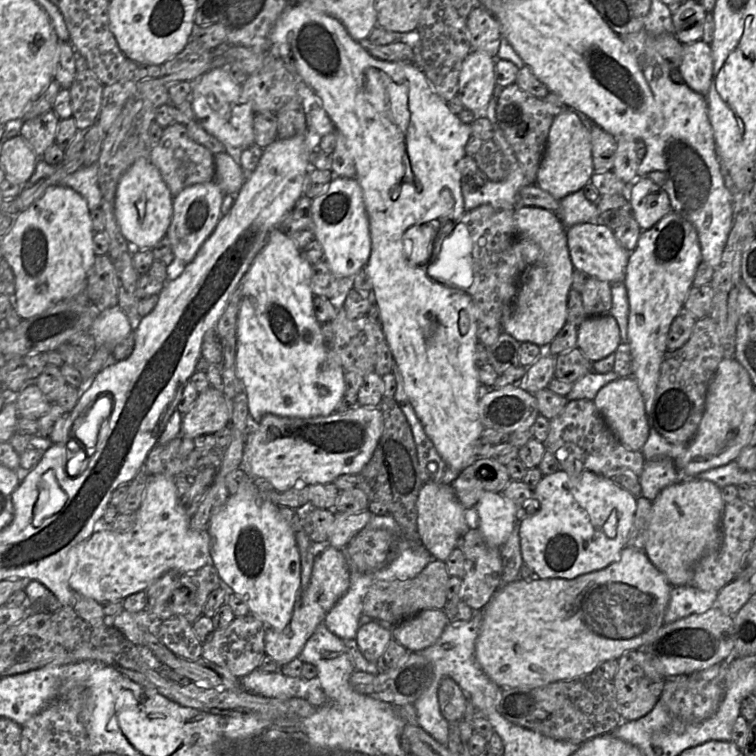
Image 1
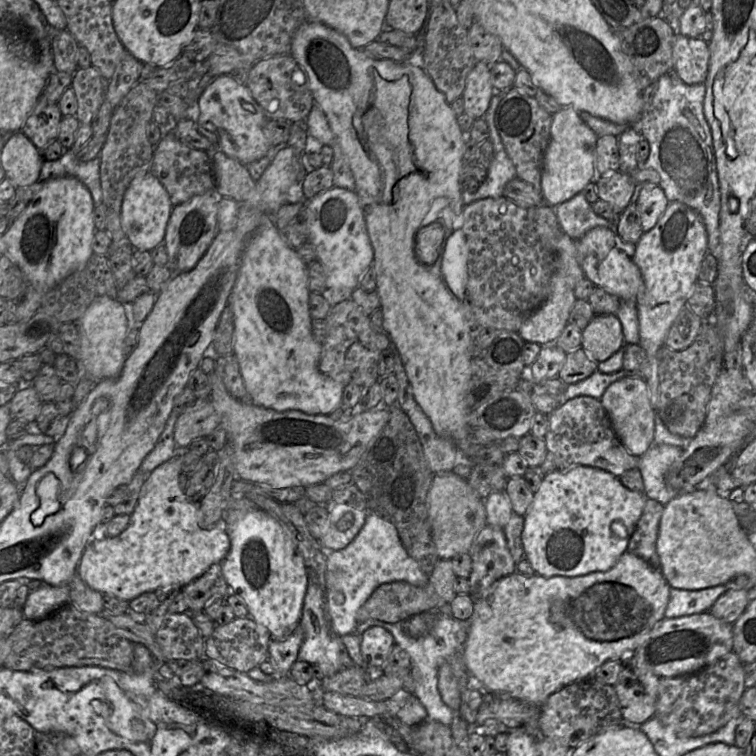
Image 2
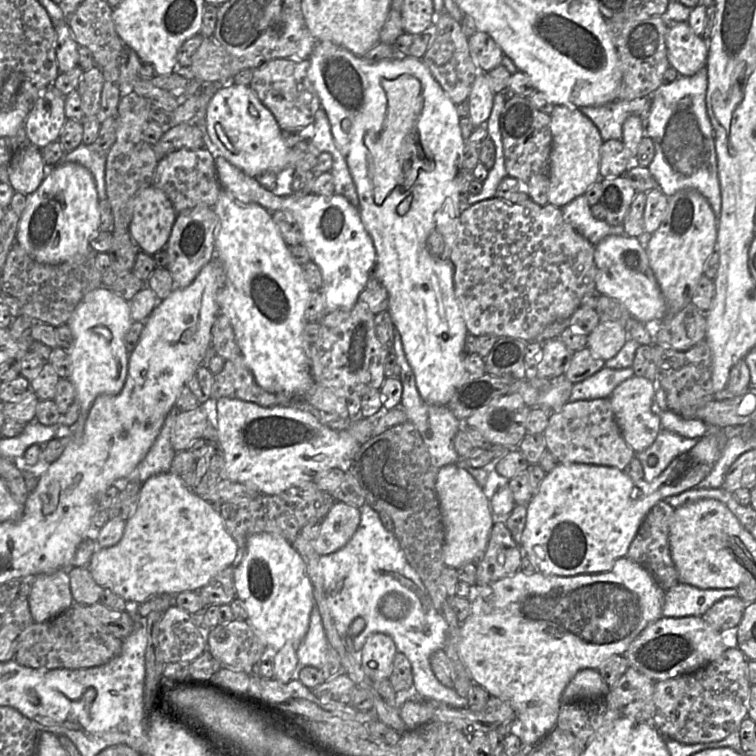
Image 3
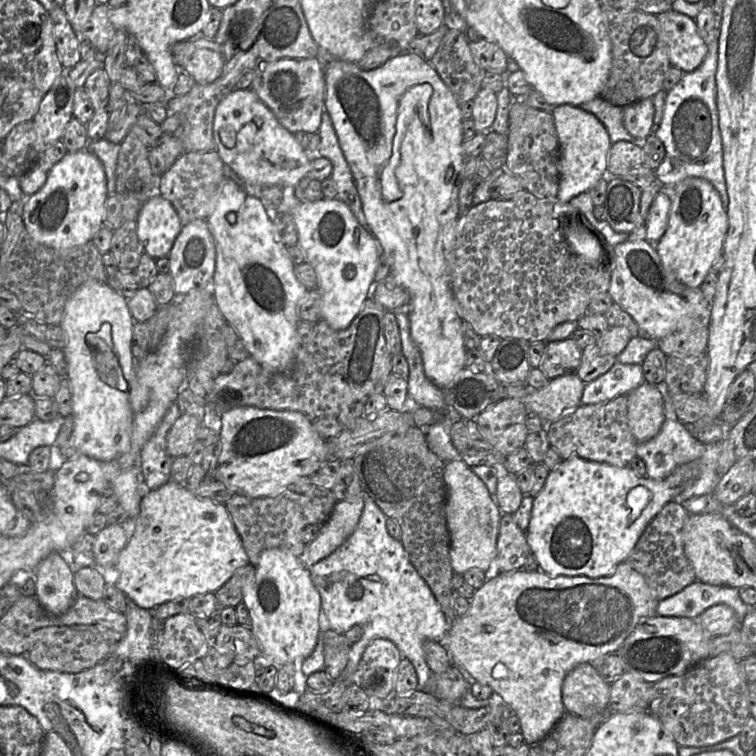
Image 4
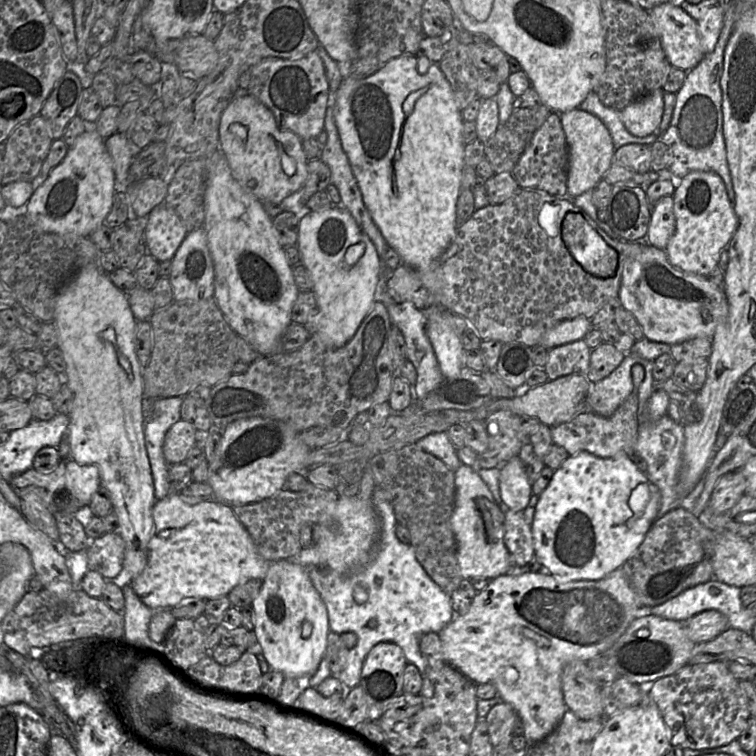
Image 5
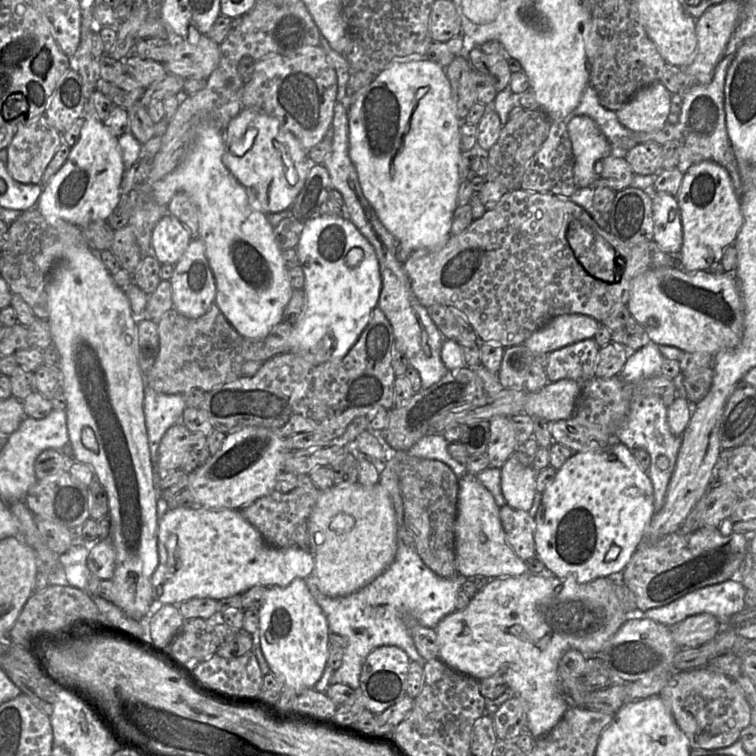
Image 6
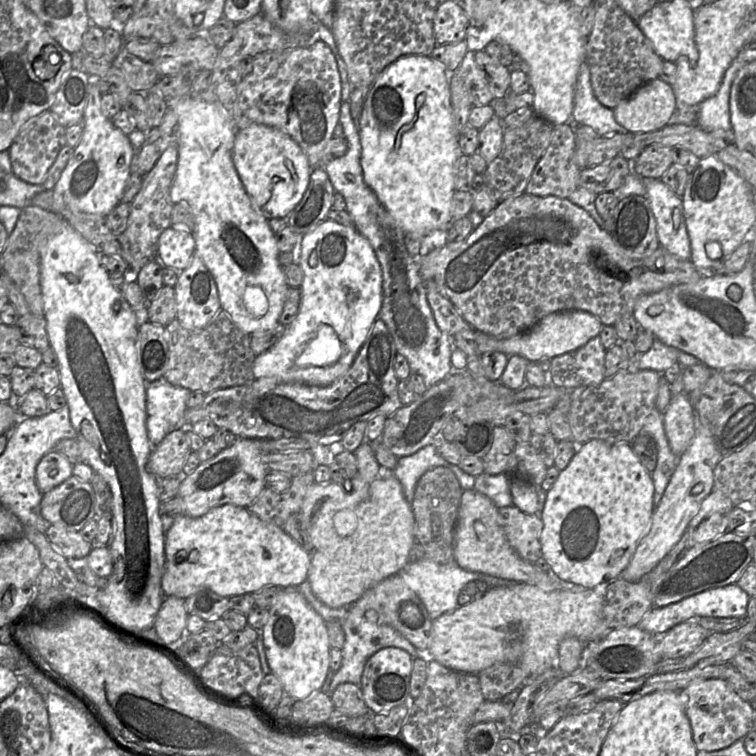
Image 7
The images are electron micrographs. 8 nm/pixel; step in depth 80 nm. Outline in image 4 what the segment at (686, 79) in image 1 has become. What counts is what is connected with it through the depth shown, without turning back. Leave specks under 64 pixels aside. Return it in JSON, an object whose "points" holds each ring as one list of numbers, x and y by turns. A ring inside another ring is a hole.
{"points":[[672,9,654,15,660,22,671,66,684,73,696,70,704,61,708,49,695,21]]}

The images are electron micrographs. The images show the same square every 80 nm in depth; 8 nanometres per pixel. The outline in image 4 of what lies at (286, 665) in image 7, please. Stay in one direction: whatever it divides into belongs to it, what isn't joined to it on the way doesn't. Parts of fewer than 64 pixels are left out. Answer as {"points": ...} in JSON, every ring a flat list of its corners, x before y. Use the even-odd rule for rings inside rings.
{"points":[[280,548,263,550,254,569,254,579,242,590,242,602,250,613,251,630,258,639,263,654,273,660,273,665,300,663,313,652,320,632,321,598,312,581,310,570,299,557]]}

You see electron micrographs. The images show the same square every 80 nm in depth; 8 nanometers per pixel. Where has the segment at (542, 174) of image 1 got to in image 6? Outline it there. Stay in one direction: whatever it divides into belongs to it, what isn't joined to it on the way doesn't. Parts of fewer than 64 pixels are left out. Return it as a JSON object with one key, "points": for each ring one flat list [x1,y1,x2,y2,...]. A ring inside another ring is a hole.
{"points":[[570,115,566,121,574,156,574,182,578,189,586,188,596,178,597,164,612,154,612,145,590,117]]}

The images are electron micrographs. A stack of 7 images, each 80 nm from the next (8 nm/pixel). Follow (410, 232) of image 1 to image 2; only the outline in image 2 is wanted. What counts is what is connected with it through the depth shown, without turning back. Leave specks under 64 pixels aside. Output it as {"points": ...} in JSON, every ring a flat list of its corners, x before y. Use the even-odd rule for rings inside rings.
{"points":[[433,222,420,228,415,235,414,251,418,260,425,265,434,265,444,247,444,228]]}

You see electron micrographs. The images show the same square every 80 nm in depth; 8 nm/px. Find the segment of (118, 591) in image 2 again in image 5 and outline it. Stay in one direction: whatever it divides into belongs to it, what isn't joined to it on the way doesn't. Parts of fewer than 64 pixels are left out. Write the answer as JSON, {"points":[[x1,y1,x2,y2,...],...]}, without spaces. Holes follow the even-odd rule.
{"points":[[170,493,167,497,154,503,152,515,153,533,148,544,147,563,143,571,130,582,136,595,151,610,171,609,187,598,202,598,203,600,210,600,218,596,225,596,228,595,235,586,244,581,249,579,262,580,265,577,270,563,259,556,251,536,237,519,230,505,221,501,204,501,197,504,189,504,184,501,178,493]]}

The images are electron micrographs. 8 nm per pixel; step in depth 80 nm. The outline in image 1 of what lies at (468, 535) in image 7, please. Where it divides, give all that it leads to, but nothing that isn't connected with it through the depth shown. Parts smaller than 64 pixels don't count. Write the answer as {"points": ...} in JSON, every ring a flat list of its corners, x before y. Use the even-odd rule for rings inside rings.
{"points":[[428,482,419,492,417,502,417,526,422,544,433,559,445,563,455,548,460,548,462,540,470,530,466,521,466,510,456,497,451,484]]}

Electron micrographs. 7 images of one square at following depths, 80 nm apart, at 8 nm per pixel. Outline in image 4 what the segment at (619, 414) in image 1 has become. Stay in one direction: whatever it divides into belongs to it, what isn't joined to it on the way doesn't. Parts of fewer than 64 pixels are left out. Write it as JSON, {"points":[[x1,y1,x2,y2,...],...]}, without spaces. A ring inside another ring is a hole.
{"points":[[647,381,628,395,627,417,637,443,655,437,665,420,663,395]]}

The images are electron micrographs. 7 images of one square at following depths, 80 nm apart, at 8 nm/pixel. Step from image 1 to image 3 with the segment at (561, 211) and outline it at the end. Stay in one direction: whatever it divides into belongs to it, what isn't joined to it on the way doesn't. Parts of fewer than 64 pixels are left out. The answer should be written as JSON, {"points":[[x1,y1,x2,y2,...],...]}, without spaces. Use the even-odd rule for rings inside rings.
{"points":[[585,194,561,207,561,211,564,221,591,244,598,244,609,235,625,235,622,225,612,226,606,220,598,220,592,215]]}

